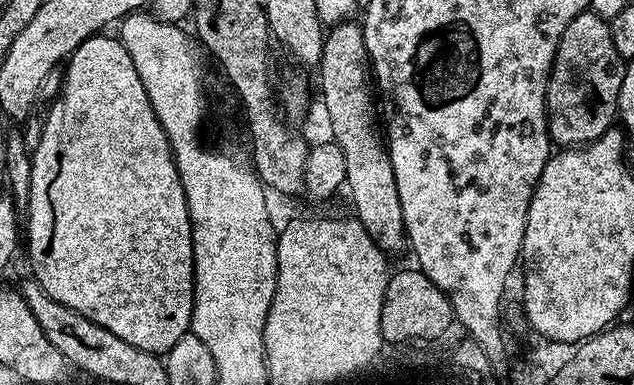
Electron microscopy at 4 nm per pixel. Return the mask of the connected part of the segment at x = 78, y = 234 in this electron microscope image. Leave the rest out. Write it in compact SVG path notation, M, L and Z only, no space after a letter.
M101 32L85 40L67 59L68 71L64 74L64 94L56 98L56 103L46 110L41 143L30 154L32 171L30 172L29 204L26 209L26 246L28 242L28 258L32 261L35 281L42 289L66 308L74 308L82 316L94 320L94 324L102 324L114 336L126 340L126 344L134 344L134 348L142 348L142 352L167 354L184 334L189 333L194 315L194 260L192 259L192 225L186 192L182 186L180 173L176 167L176 158L172 155L172 145L164 131L164 125L148 99L146 88L142 84L142 76L138 76L138 68L134 68L134 60L130 60L130 52L121 44L119 37L107 38Z

